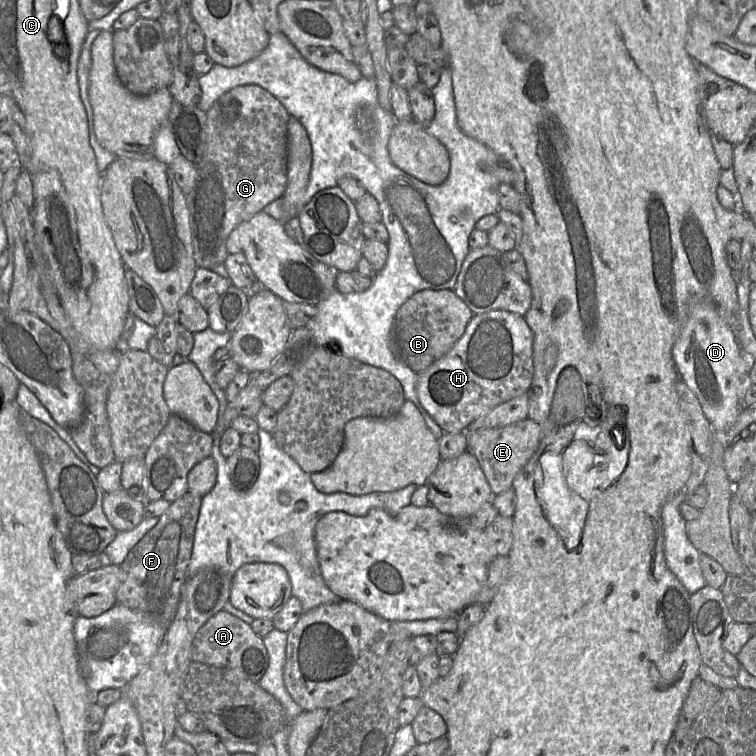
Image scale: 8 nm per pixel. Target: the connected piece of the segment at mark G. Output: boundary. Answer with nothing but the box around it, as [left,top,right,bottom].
[187,85,290,270]

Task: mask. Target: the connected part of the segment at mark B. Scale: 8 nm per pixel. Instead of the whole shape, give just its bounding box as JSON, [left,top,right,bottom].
[393,290,474,374]

